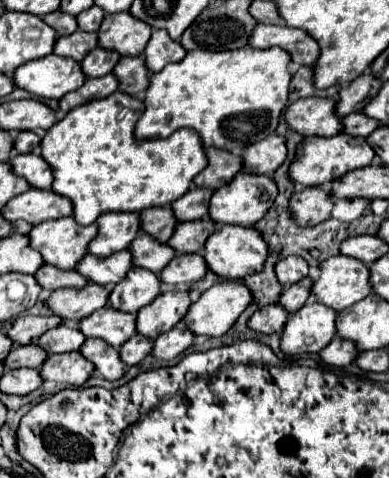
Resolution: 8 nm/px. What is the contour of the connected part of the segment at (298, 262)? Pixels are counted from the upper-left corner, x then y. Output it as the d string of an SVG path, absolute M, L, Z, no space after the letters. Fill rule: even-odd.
M286 257L276 263L274 273L278 283L286 287L290 283L298 283L300 279L308 277L308 263L302 257Z

